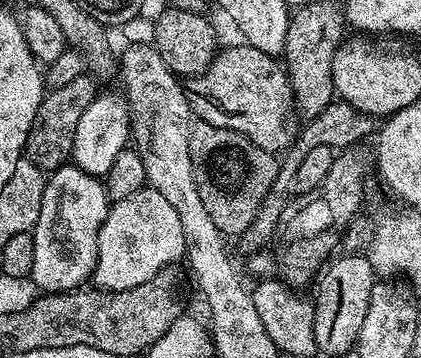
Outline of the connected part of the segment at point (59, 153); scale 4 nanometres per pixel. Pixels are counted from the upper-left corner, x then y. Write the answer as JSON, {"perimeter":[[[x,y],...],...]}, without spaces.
{"perimeter":[[[84,73],[77,81],[69,81],[69,85],[50,88],[44,94],[41,105],[37,109],[37,117],[33,117],[33,125],[29,129],[29,137],[25,148],[25,158],[37,165],[45,173],[68,166],[73,149],[73,133],[77,133],[77,125],[81,122],[81,113],[89,109],[97,94],[96,80]]]}

